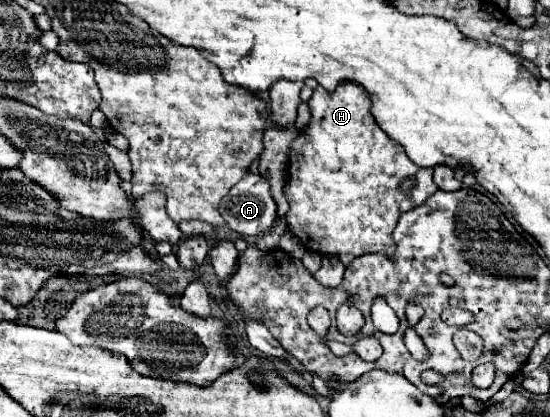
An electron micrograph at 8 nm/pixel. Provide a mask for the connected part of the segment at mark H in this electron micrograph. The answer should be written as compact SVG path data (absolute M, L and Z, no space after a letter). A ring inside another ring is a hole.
M340 83L334 93L326 93L322 87L316 87L308 107L312 113L310 123L292 141L288 155L288 183L284 185L284 195L290 203L290 211L286 213L288 229L304 243L304 247L308 247L308 251L336 255L344 265L366 253L386 253L392 257L396 249L392 229L396 227L400 213L418 207L438 191L432 181L432 169L414 165L406 157L404 149L382 133L370 115L368 93L360 85Z

